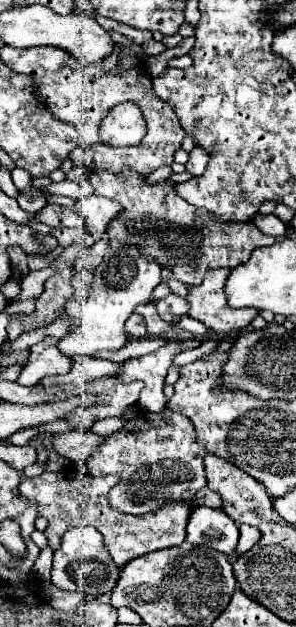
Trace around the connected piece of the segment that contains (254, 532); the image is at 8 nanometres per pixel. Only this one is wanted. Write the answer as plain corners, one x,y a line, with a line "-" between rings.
241,524
239,530
241,530
241,538
239,538
239,544
237,544
237,554
243,554
243,552
251,550
259,542
261,532
257,528
253,528
253,526
247,526
247,524

